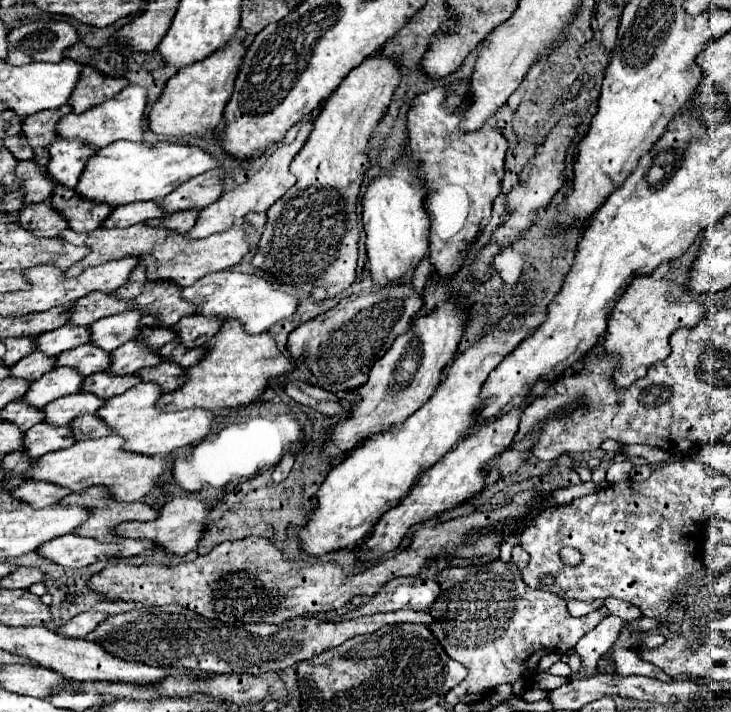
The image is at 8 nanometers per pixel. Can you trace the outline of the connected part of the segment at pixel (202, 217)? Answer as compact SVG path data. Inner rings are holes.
M306 116L304 120L300 120L298 126L300 126L300 132L298 132L296 140L294 140L292 144L286 144L286 146L276 148L276 150L272 152L272 156L268 158L266 166L264 166L258 174L250 176L248 182L240 184L240 186L234 188L232 192L222 194L220 200L216 200L216 202L210 204L208 208L200 210L194 228L192 228L190 232L186 232L186 236L188 236L190 240L194 240L194 238L206 238L206 236L210 236L210 234L214 234L214 232L224 232L224 228L230 228L236 220L244 218L248 212L266 212L280 196L284 196L284 192L286 192L288 188L292 188L292 186L296 184L296 178L290 174L290 162L292 162L294 156L300 152L300 148L304 146L304 142L306 142L306 138L308 138L308 134L310 134L310 130L312 130L312 120L310 120L310 116Z

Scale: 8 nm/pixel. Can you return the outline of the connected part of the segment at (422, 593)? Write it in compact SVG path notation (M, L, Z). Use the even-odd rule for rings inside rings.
M396 578L384 584L376 596L368 600L368 604L344 612L342 616L336 616L334 622L338 620L348 620L348 616L358 618L366 614L376 614L376 612L394 612L394 610L428 610L434 600L440 594L440 586L436 580L426 580L426 578Z

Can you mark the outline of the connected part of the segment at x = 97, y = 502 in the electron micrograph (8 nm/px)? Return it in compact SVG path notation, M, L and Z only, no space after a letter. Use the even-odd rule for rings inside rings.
M100 486L86 488L84 492L74 492L64 496L58 504L64 506L82 506L92 508L92 516L80 528L76 528L76 534L80 536L94 536L94 540L100 542L116 542L119 540L112 532L114 526L126 520L154 520L158 512L142 502L116 502L108 496L108 492Z

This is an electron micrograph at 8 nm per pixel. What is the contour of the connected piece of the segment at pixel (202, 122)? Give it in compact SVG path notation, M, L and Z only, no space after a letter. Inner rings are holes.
M232 40L226 48L220 48L212 56L182 68L166 82L164 92L154 102L148 114L148 128L160 136L166 136L168 140L178 140L184 136L204 136L206 132L212 132L220 124L222 110L232 96L234 80L244 52L244 42Z

